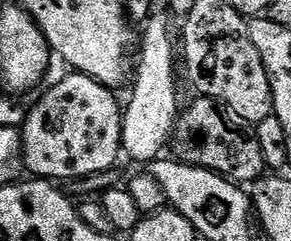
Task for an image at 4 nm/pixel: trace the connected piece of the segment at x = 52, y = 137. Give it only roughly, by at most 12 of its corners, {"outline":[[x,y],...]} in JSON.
{"outline":[[66,73],[20,127],[34,179],[84,180],[122,157],[123,106]]}

